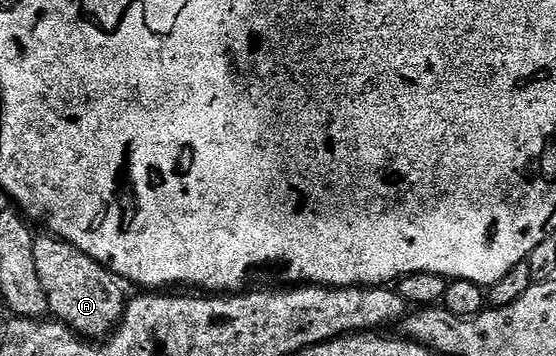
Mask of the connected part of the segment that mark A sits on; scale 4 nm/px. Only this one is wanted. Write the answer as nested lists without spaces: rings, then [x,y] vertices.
[[[54,235],[36,236],[33,263],[37,263],[37,279],[41,297],[51,308],[50,316],[63,322],[84,339],[103,339],[119,328],[125,308],[124,286],[111,270],[97,263],[83,251],[77,251],[68,241]]]

